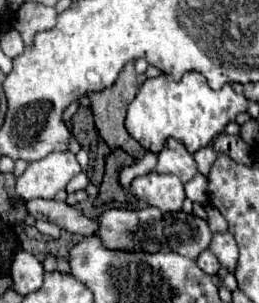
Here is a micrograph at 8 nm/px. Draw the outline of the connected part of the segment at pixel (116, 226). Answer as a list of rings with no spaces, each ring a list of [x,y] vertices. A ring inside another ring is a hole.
[[[155,207],[139,209],[139,211],[125,211],[125,209],[109,209],[103,215],[97,217],[97,229],[95,235],[101,239],[105,249],[111,251],[145,251],[145,253],[157,253],[157,251],[175,251],[183,257],[197,259],[201,251],[205,251],[211,243],[211,229],[207,221],[187,215],[183,211],[175,213],[159,213]]]

